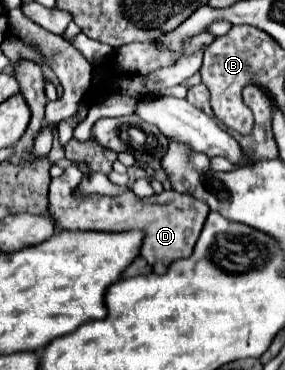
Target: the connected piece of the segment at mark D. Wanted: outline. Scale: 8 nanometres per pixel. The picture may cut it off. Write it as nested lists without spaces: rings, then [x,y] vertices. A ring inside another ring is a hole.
[[[77,166],[65,168],[59,178],[53,178],[49,188],[49,208],[47,216],[55,222],[55,230],[93,230],[93,232],[129,232],[139,230],[145,234],[141,256],[153,266],[155,274],[165,274],[165,270],[181,258],[189,258],[203,222],[209,214],[205,202],[179,192],[161,192],[151,198],[139,198],[133,192],[121,196],[73,196],[73,188],[81,180],[81,170]]]

